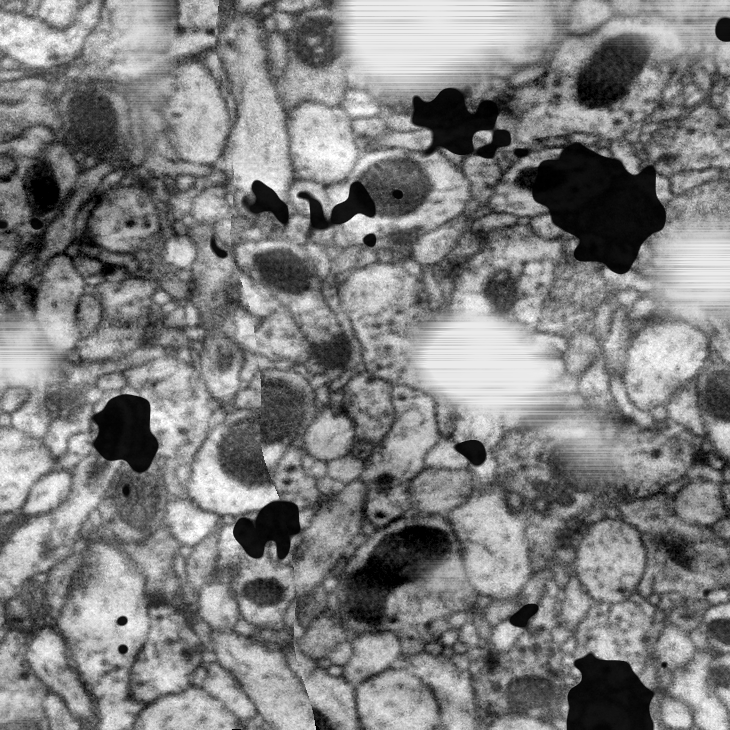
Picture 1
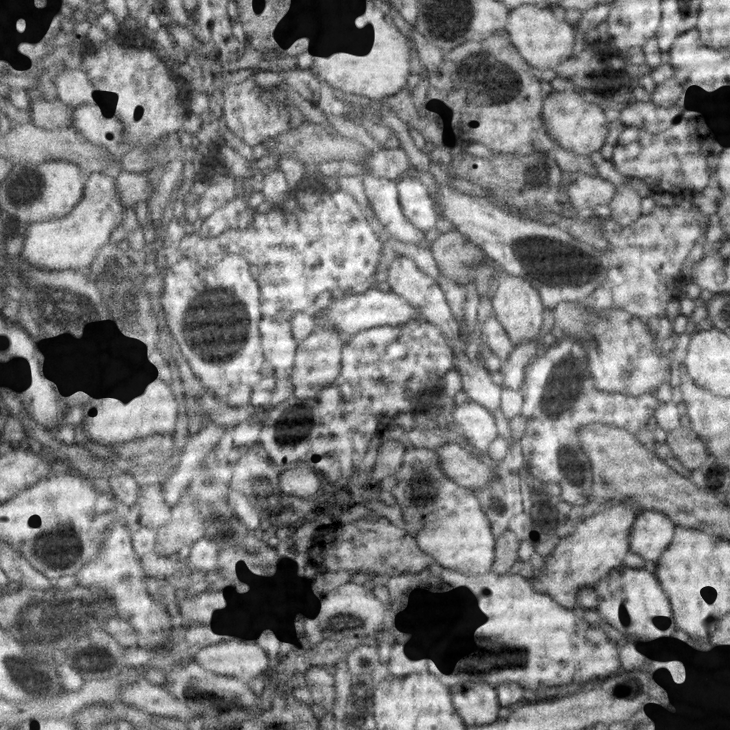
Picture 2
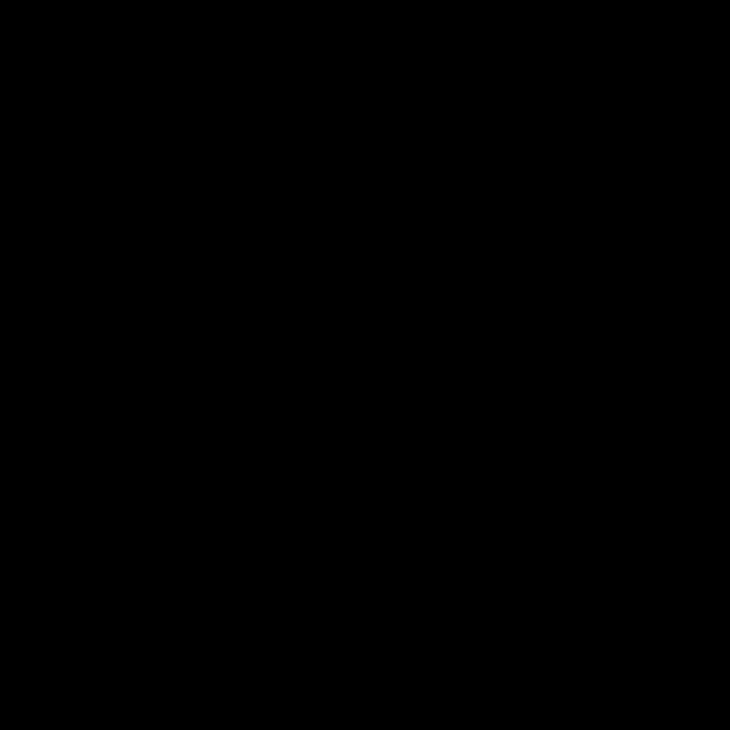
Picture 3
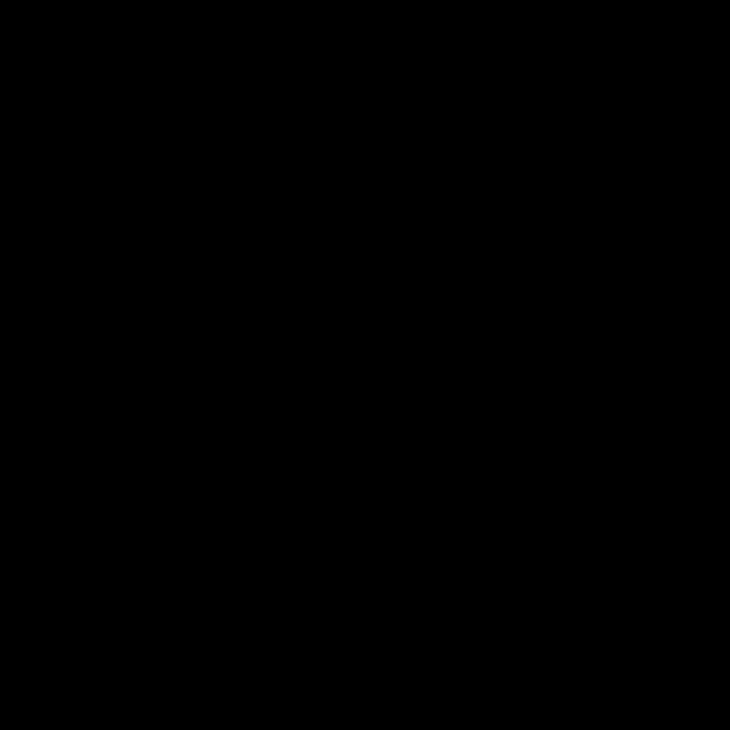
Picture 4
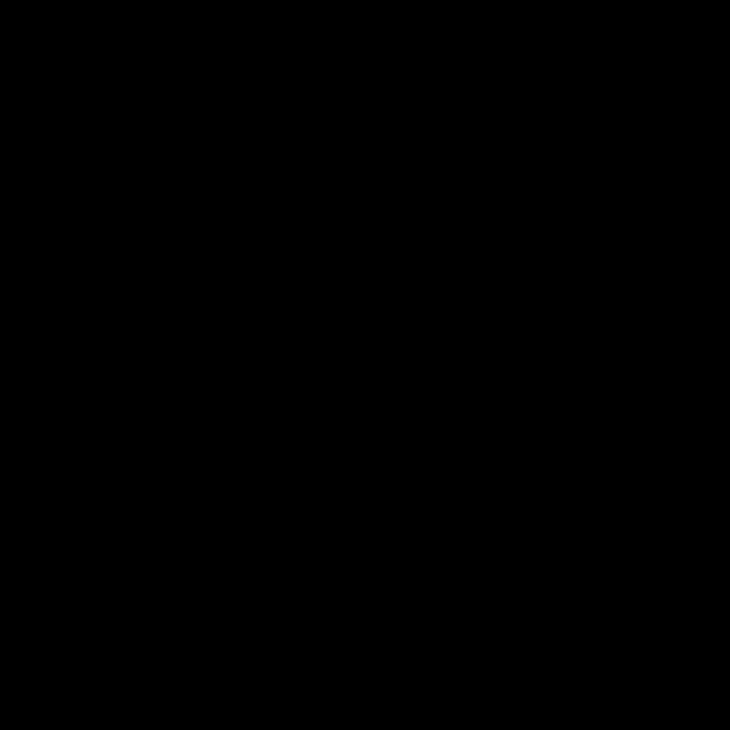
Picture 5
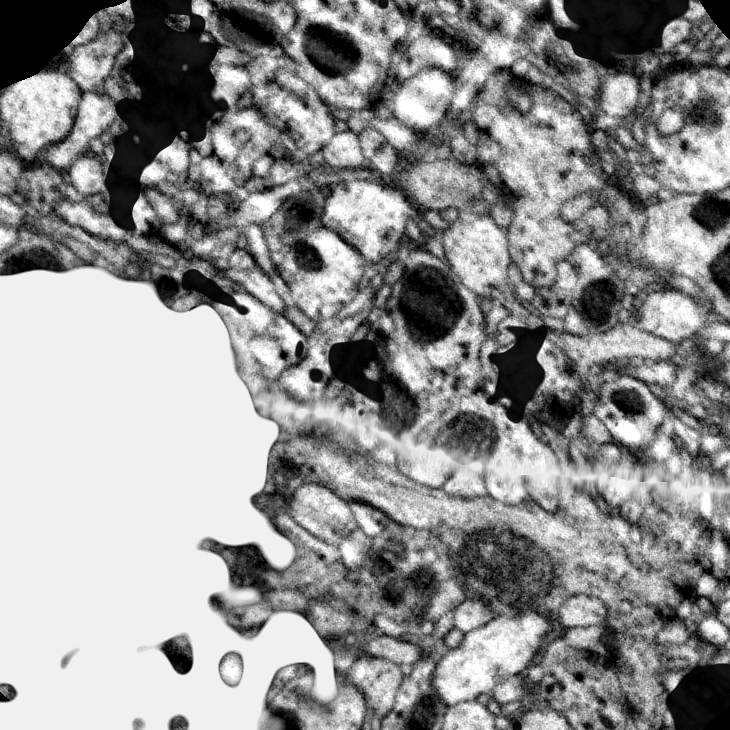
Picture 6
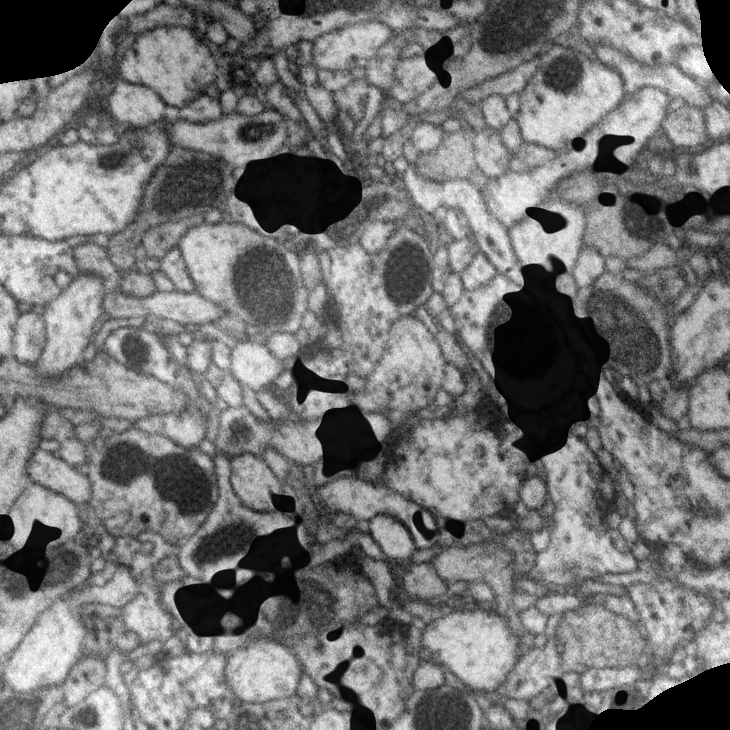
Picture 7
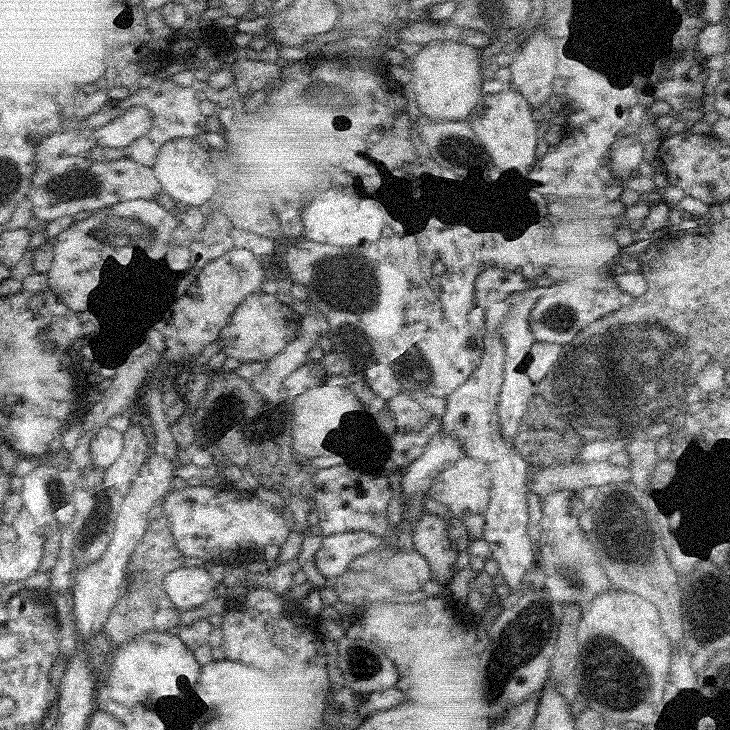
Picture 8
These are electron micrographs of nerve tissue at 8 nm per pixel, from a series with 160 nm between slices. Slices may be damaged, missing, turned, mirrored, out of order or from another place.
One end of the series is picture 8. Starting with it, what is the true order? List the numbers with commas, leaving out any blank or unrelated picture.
8, 6, 1, 7, 2

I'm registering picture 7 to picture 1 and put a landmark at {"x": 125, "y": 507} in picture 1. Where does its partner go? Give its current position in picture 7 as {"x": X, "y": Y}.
{"x": 167, "y": 180}

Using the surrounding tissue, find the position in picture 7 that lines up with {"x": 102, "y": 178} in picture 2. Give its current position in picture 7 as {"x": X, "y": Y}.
{"x": 683, "y": 423}

